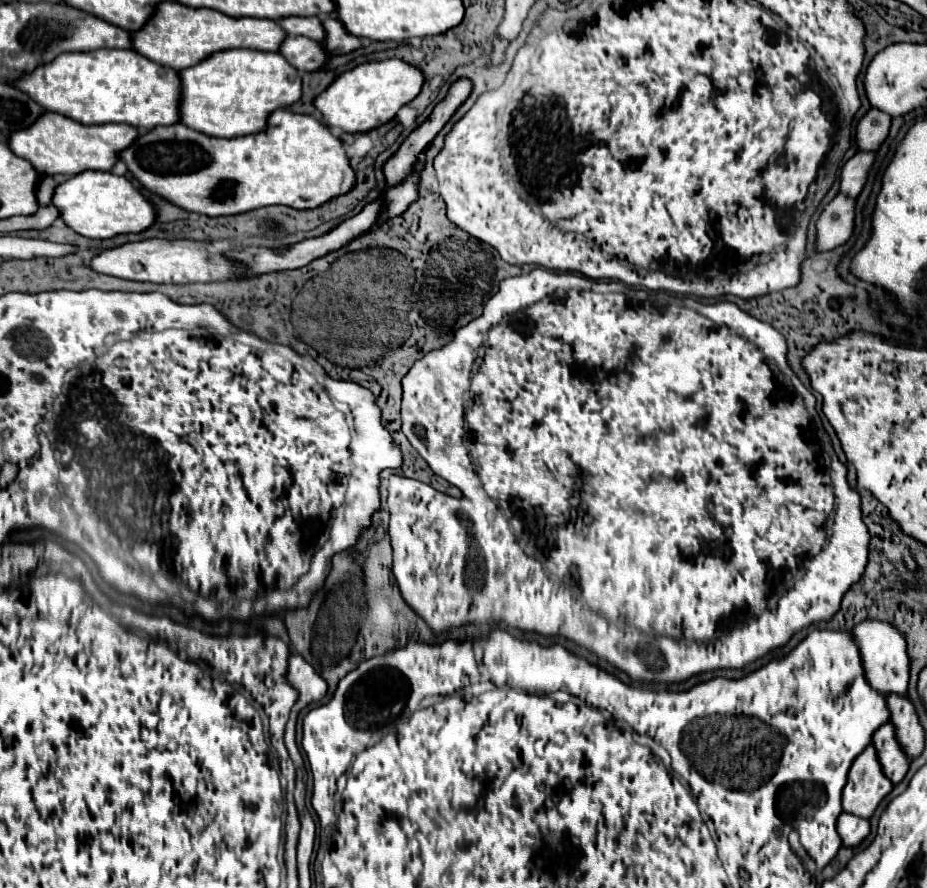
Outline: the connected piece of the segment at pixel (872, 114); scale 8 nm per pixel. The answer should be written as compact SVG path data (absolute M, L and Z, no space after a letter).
M871 108L857 126L857 144L859 150L877 150L889 134L893 116Z

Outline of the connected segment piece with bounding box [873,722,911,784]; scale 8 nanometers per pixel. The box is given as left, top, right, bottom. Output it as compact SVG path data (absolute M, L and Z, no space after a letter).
M891 722L883 724L883 728L879 728L873 736L873 744L875 750L879 752L879 762L883 764L883 772L885 776L897 784L903 780L903 776L909 770L911 758L907 756L907 752L901 748L897 736L895 736L895 726Z

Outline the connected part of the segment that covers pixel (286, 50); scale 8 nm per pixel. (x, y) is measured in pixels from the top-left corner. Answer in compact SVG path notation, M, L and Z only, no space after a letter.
M285 36L279 46L279 54L297 70L313 72L321 68L327 60L327 52L323 50L321 42L307 40L303 36Z

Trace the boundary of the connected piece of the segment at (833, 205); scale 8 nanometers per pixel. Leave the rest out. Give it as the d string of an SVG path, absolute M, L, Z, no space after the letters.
M837 194L817 222L817 250L833 250L845 244L855 228L855 198Z

